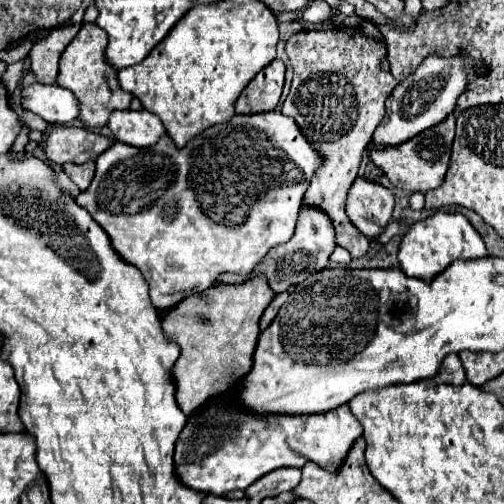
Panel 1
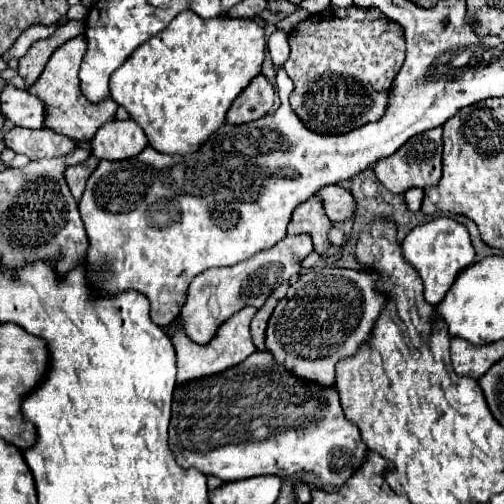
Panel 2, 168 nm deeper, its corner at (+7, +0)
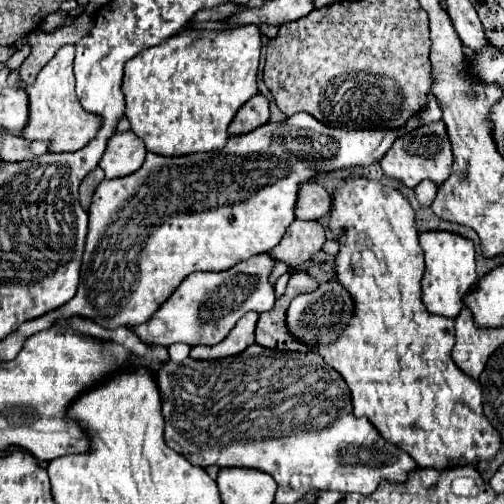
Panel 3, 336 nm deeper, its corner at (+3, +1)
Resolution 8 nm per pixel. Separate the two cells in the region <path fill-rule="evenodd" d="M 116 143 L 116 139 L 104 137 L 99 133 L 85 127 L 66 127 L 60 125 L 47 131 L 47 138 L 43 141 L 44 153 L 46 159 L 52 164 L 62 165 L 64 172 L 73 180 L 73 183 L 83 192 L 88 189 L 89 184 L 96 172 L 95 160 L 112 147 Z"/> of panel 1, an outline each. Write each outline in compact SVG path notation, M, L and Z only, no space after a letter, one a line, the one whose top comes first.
M64 124L48 130L42 146L48 162L65 166L65 163L95 162L115 143L116 139L104 137L86 126L66 127Z
M93 161L76 164L76 163L65 163L62 167L64 172L73 180L73 183L83 192L88 189L89 184L96 172L96 163Z

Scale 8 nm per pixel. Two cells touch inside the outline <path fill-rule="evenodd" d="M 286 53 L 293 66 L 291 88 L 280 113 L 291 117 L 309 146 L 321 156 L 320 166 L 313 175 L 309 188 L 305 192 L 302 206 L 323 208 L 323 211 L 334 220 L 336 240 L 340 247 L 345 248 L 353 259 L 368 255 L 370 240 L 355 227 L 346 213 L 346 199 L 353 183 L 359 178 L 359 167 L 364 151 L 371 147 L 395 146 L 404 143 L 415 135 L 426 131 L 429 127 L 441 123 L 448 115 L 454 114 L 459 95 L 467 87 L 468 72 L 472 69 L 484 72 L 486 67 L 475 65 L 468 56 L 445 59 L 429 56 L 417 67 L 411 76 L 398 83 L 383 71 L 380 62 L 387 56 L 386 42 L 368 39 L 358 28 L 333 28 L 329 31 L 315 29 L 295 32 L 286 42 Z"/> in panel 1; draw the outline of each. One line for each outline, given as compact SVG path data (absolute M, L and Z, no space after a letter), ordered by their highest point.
M333 28L329 31L315 29L295 32L286 42L286 53L293 66L291 88L280 113L291 117L309 146L321 156L320 166L313 175L309 188L305 192L302 206L323 208L323 211L334 220L336 240L340 247L345 248L353 259L368 255L370 240L355 227L346 213L346 199L353 183L359 178L359 167L364 151L371 147L372 137L386 114L386 99L391 95L398 82L383 71L380 62L387 56L386 42L368 39L358 28Z
M468 56L452 59L426 57L411 76L397 84L386 99L386 114L375 129L372 145L375 147L399 145L412 139L421 131L441 123L448 115L454 114L457 99L466 89L468 72L472 69L484 72L486 67L482 64L475 65Z

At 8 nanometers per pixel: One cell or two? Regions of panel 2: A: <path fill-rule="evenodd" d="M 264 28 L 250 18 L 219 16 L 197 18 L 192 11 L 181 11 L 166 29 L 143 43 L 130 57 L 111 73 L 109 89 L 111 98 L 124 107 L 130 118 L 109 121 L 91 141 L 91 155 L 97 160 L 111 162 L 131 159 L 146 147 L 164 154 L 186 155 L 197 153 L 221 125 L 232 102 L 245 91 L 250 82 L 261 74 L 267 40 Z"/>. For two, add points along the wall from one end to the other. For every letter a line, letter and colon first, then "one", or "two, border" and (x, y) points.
A: two, border (130, 118), (143, 130), (149, 146)

